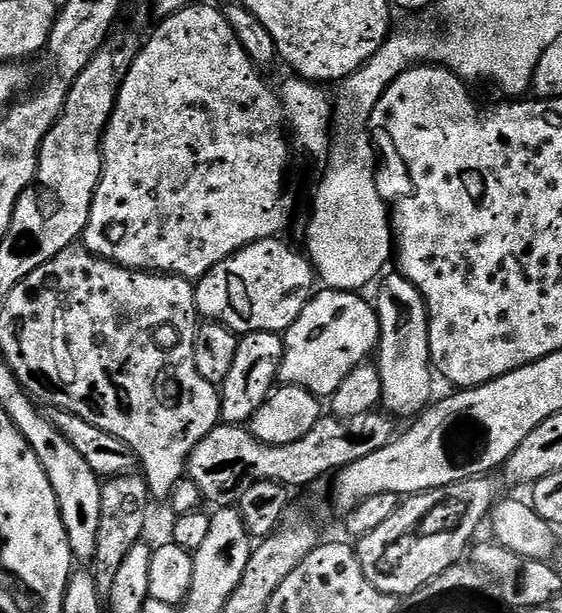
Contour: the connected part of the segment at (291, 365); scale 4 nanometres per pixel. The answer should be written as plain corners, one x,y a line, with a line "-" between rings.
321,289
321,294
313,293
308,303
302,308
298,320
283,335
284,357
280,359
281,383
290,386
301,386
321,400
331,399
332,394
350,376
356,366
363,366
373,357
374,351
380,345
380,317
376,315
375,305
368,302
359,293
350,290

